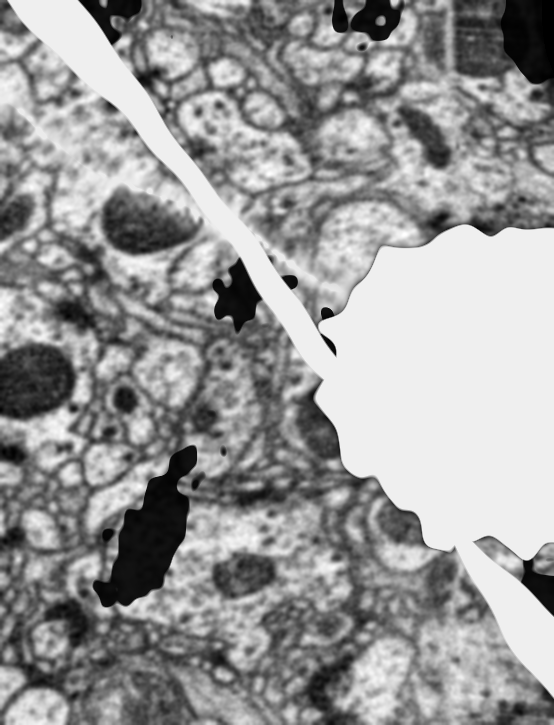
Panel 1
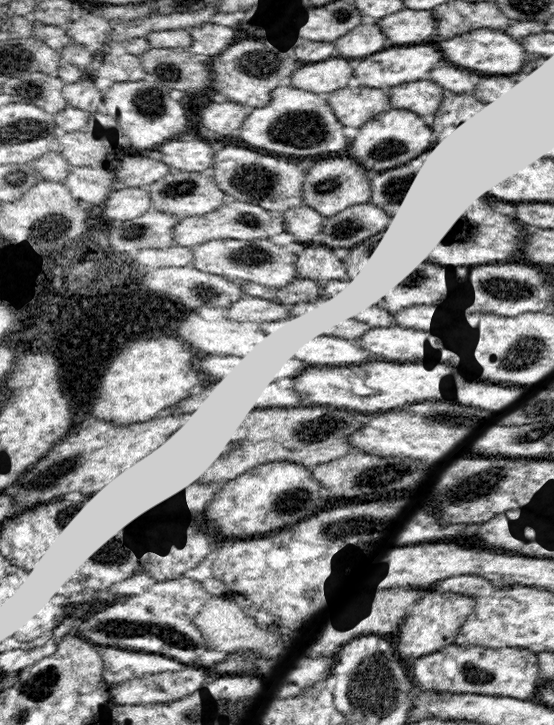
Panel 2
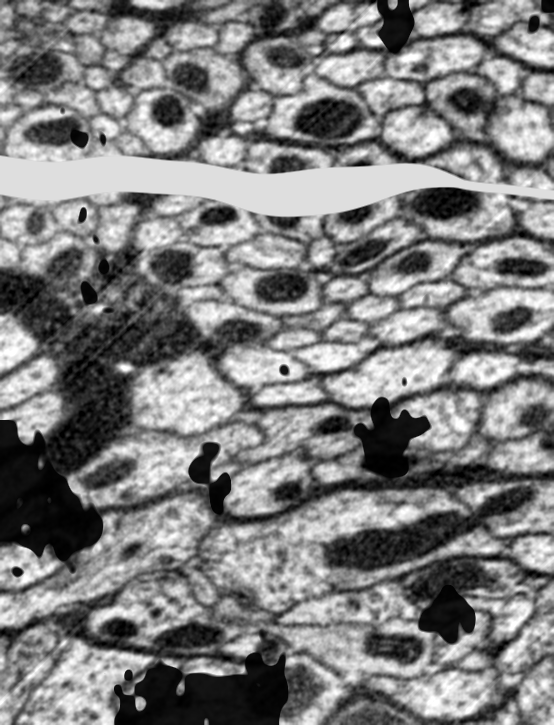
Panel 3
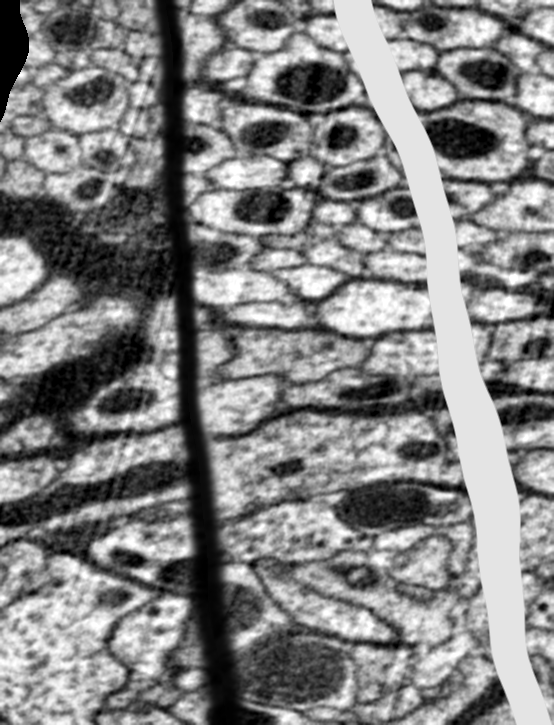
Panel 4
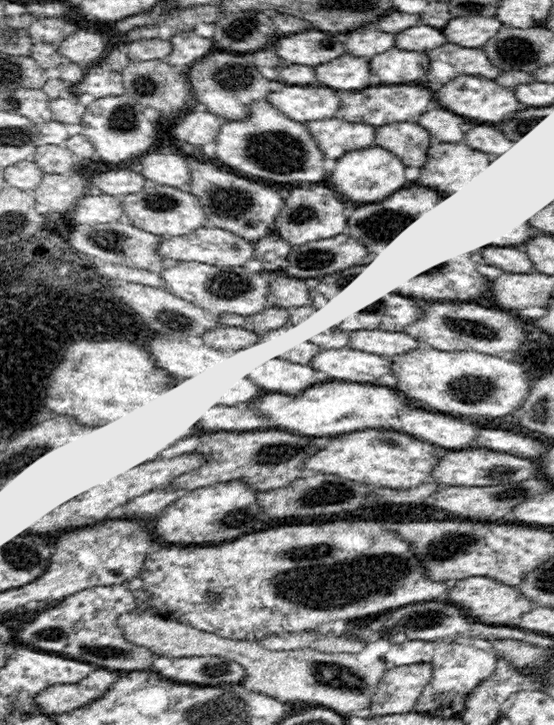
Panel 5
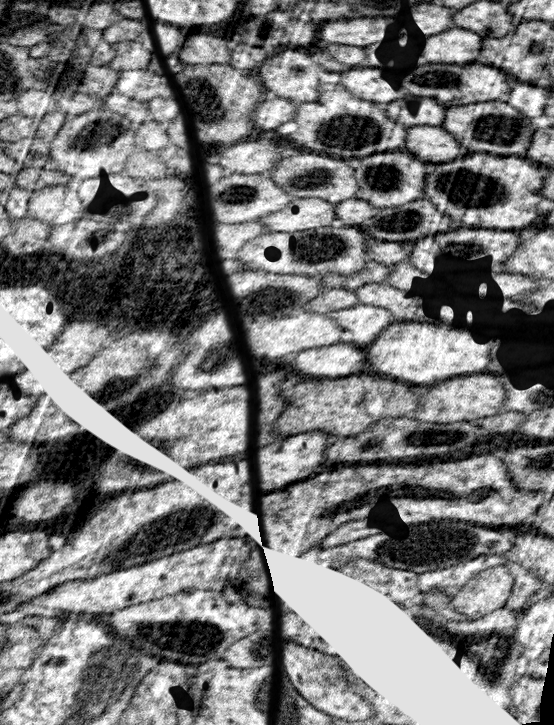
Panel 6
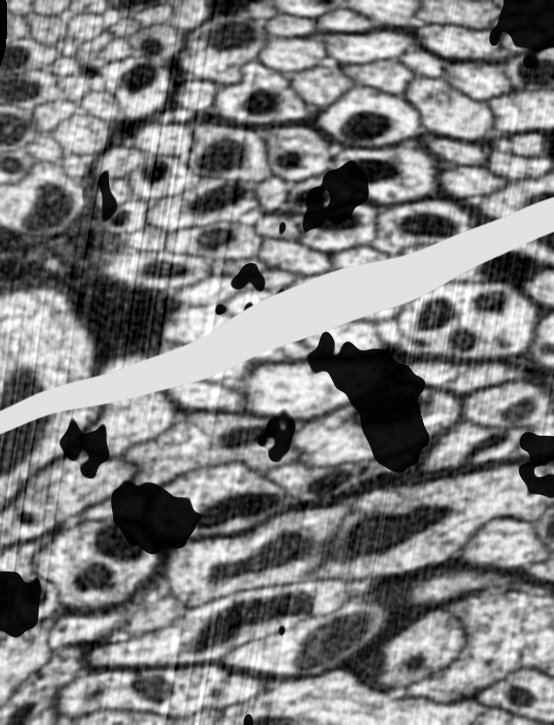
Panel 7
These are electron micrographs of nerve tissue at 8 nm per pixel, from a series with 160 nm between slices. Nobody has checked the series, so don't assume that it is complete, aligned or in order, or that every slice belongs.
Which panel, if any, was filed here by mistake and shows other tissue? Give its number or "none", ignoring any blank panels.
1

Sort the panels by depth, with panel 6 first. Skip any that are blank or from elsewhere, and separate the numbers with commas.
6, 4, 3, 5, 2, 7

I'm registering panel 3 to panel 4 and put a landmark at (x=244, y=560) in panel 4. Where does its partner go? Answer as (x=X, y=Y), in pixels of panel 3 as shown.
(x=313, y=645)

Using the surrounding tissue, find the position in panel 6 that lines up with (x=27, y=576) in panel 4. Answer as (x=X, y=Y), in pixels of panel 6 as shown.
(x=39, y=651)

